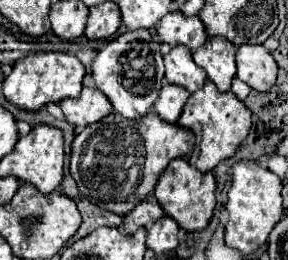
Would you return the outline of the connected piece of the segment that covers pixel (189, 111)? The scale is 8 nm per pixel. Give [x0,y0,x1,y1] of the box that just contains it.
[179,80,251,172]

